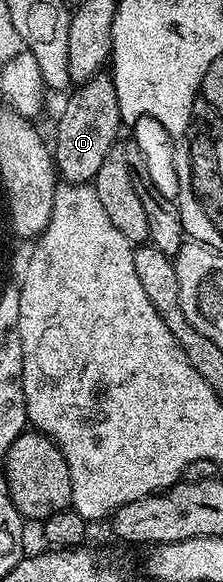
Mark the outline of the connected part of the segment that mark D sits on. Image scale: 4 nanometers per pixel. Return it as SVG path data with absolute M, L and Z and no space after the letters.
M110 74L96 75L85 84L77 85L66 98L66 105L58 116L58 129L52 139L54 166L57 175L65 183L90 184L104 158L108 158L108 154L119 143L118 131L124 128L120 102L116 102L114 77Z

